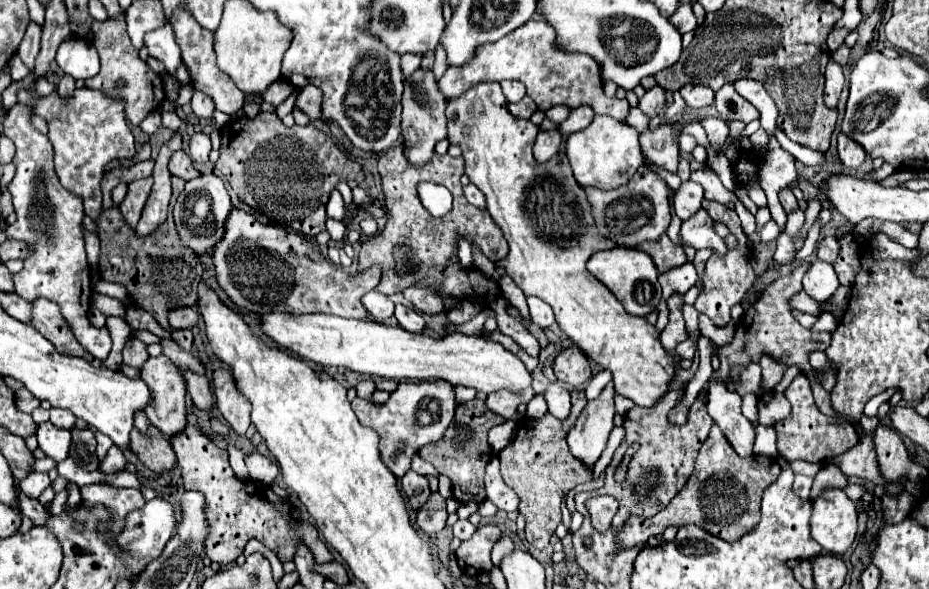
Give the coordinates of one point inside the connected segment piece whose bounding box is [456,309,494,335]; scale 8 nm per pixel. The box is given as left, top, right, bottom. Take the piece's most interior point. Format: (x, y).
(472, 327)

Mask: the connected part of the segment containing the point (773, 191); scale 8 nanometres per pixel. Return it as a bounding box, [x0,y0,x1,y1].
[758,137,798,231]

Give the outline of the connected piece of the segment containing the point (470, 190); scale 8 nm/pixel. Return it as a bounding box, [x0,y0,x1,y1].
[464,183,486,209]

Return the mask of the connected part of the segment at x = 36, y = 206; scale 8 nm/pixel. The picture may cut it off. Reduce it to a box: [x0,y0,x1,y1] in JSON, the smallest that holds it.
[4,103,112,361]

